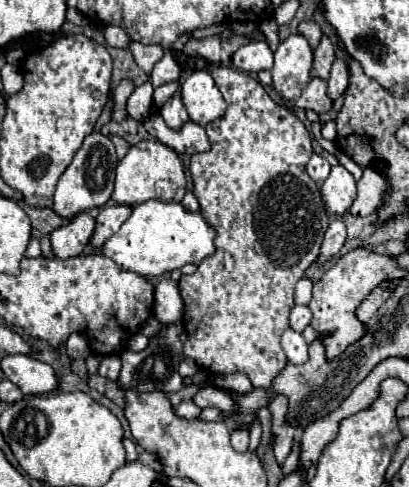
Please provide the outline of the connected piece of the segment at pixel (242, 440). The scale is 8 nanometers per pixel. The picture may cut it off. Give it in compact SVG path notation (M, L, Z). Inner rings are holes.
M236 428L232 432L232 448L236 452L246 452L248 450L248 440L250 440L250 434L246 428Z

